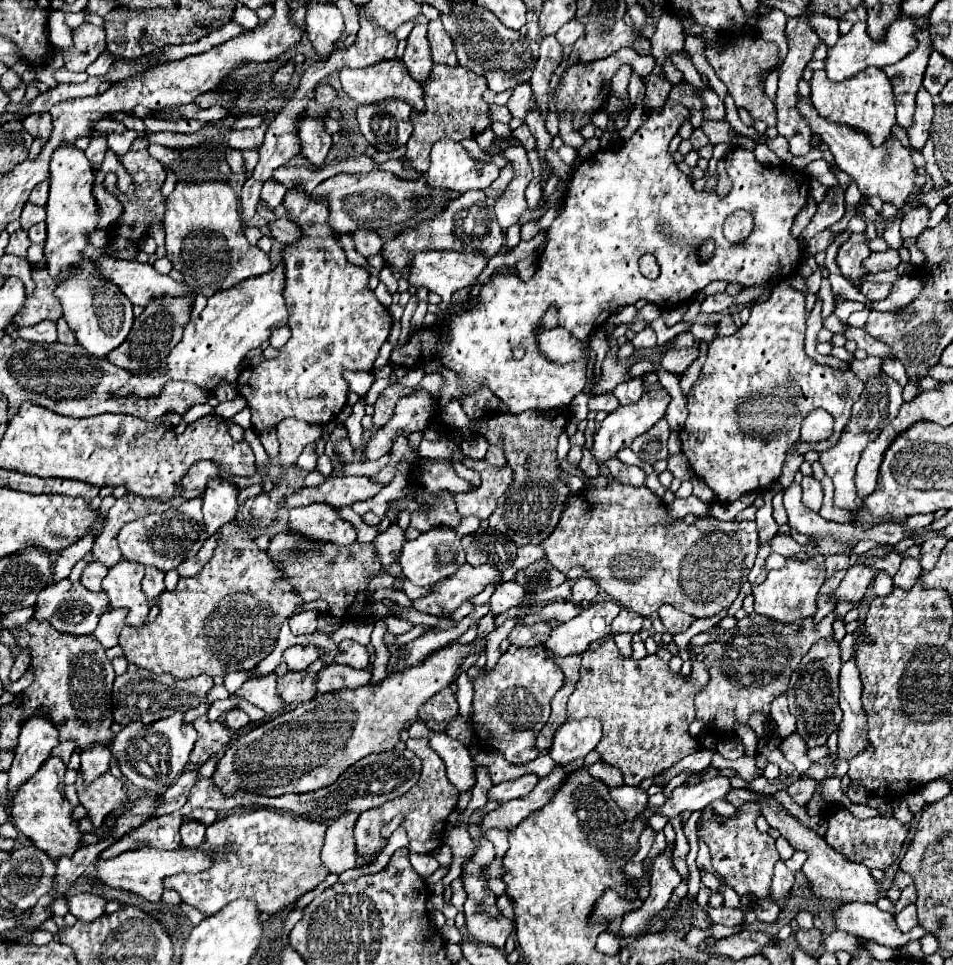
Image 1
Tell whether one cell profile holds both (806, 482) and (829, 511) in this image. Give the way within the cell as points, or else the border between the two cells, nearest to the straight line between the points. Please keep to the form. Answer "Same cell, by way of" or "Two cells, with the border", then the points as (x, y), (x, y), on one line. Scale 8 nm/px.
Two cells, with the border (819, 512), (822, 507), (824, 497), (824, 492), (822, 490), (820, 481)

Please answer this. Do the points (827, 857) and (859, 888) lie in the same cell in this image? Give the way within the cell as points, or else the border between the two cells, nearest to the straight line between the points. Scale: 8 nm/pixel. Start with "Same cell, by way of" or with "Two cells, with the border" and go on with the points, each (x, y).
Same cell, by way of (839, 876)

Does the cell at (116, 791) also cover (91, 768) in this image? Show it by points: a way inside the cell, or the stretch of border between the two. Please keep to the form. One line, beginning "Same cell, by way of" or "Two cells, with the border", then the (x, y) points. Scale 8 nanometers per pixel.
Two cells, with the border (80, 770), (84, 786), (90, 786), (90, 784), (94, 783), (101, 775), (104, 775), (105, 773), (109, 772)

